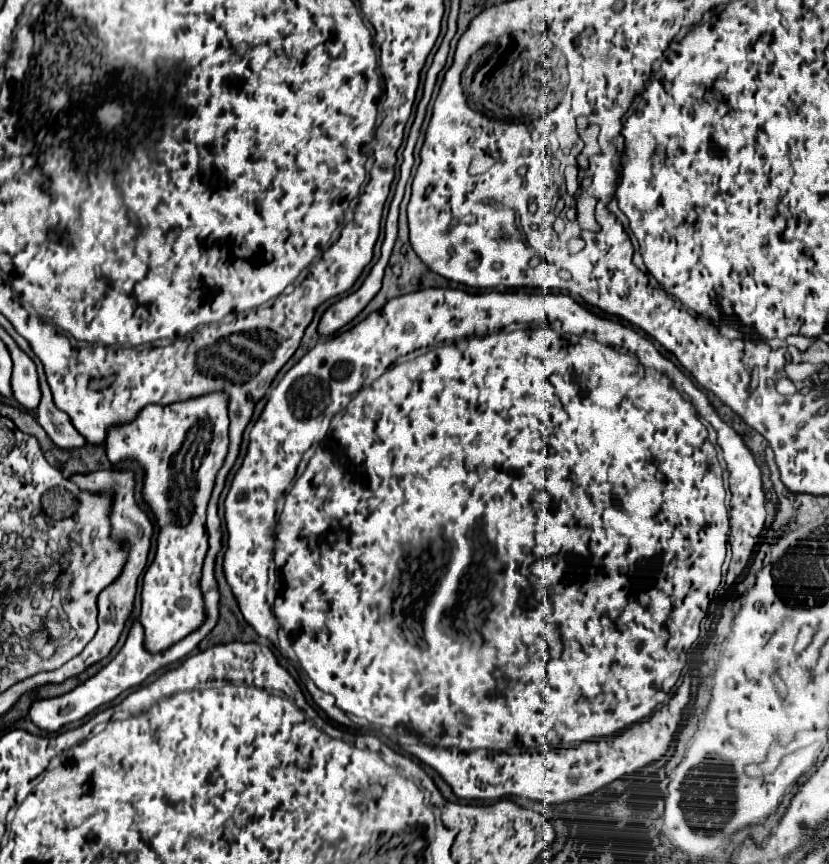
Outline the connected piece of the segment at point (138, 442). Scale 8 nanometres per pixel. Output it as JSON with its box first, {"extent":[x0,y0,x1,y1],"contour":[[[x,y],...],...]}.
{"extent":[106,392,228,654],"contour":[[[210,392],[198,398],[190,398],[184,402],[174,402],[170,406],[150,404],[142,408],[136,420],[126,424],[116,424],[108,430],[106,436],[106,454],[112,464],[122,462],[124,458],[138,460],[144,470],[144,500],[152,508],[156,516],[156,524],[160,528],[158,534],[158,550],[154,562],[148,566],[144,574],[142,588],[142,614],[140,622],[144,626],[144,648],[150,654],[158,654],[198,630],[206,622],[204,598],[200,590],[202,564],[208,552],[208,534],[206,534],[206,508],[212,496],[214,480],[218,470],[224,464],[228,454],[228,394],[226,392]]]}

